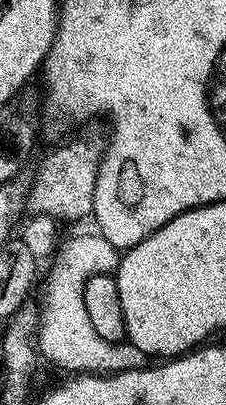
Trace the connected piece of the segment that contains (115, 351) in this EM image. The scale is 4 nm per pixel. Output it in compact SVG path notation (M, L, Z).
M92 232L92 234L75 234L72 238L64 237L58 243L57 249L53 255L51 266L51 278L63 290L72 290L75 298L47 298L43 306L38 307L38 331L37 331L37 349L43 358L47 357L55 366L67 370L63 372L88 372L90 374L116 374L122 370L136 370L142 366L148 365L149 356L141 352L136 346L130 344L116 344L101 340L93 328L93 323L89 320L89 312L85 312L85 300L79 296L83 293L85 280L94 274L114 274L119 268L121 257L120 247L109 244L102 234Z

